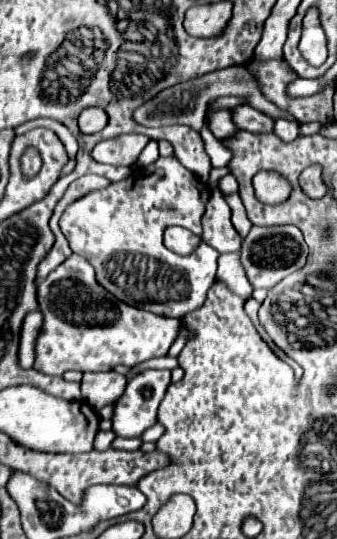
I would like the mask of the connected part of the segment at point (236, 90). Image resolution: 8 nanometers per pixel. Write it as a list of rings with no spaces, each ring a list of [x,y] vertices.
[[[237,64],[237,66],[227,66],[225,70],[215,70],[197,78],[191,78],[187,82],[175,84],[173,88],[167,88],[163,92],[159,92],[153,100],[145,102],[143,106],[139,106],[135,110],[135,120],[143,126],[169,126],[169,124],[187,124],[195,130],[201,128],[203,124],[203,114],[205,114],[205,106],[221,96],[237,96],[237,98],[245,98],[245,102],[249,106],[253,106],[255,110],[261,110],[263,114],[269,114],[271,118],[289,118],[291,122],[297,122],[293,118],[293,114],[285,114],[285,110],[281,110],[279,106],[275,106],[273,102],[269,102],[265,98],[265,94],[261,94],[261,88],[257,86],[257,80],[253,78],[253,74],[249,74],[247,64]]]

